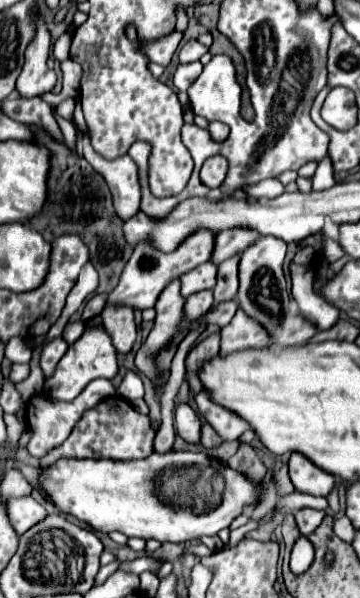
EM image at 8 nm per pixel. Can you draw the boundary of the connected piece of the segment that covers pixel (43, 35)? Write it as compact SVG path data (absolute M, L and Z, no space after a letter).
M38 17L38 31L34 41L26 49L26 63L16 81L16 91L22 99L40 97L54 89L56 73L48 71L46 61L50 55L50 33L42 17Z

